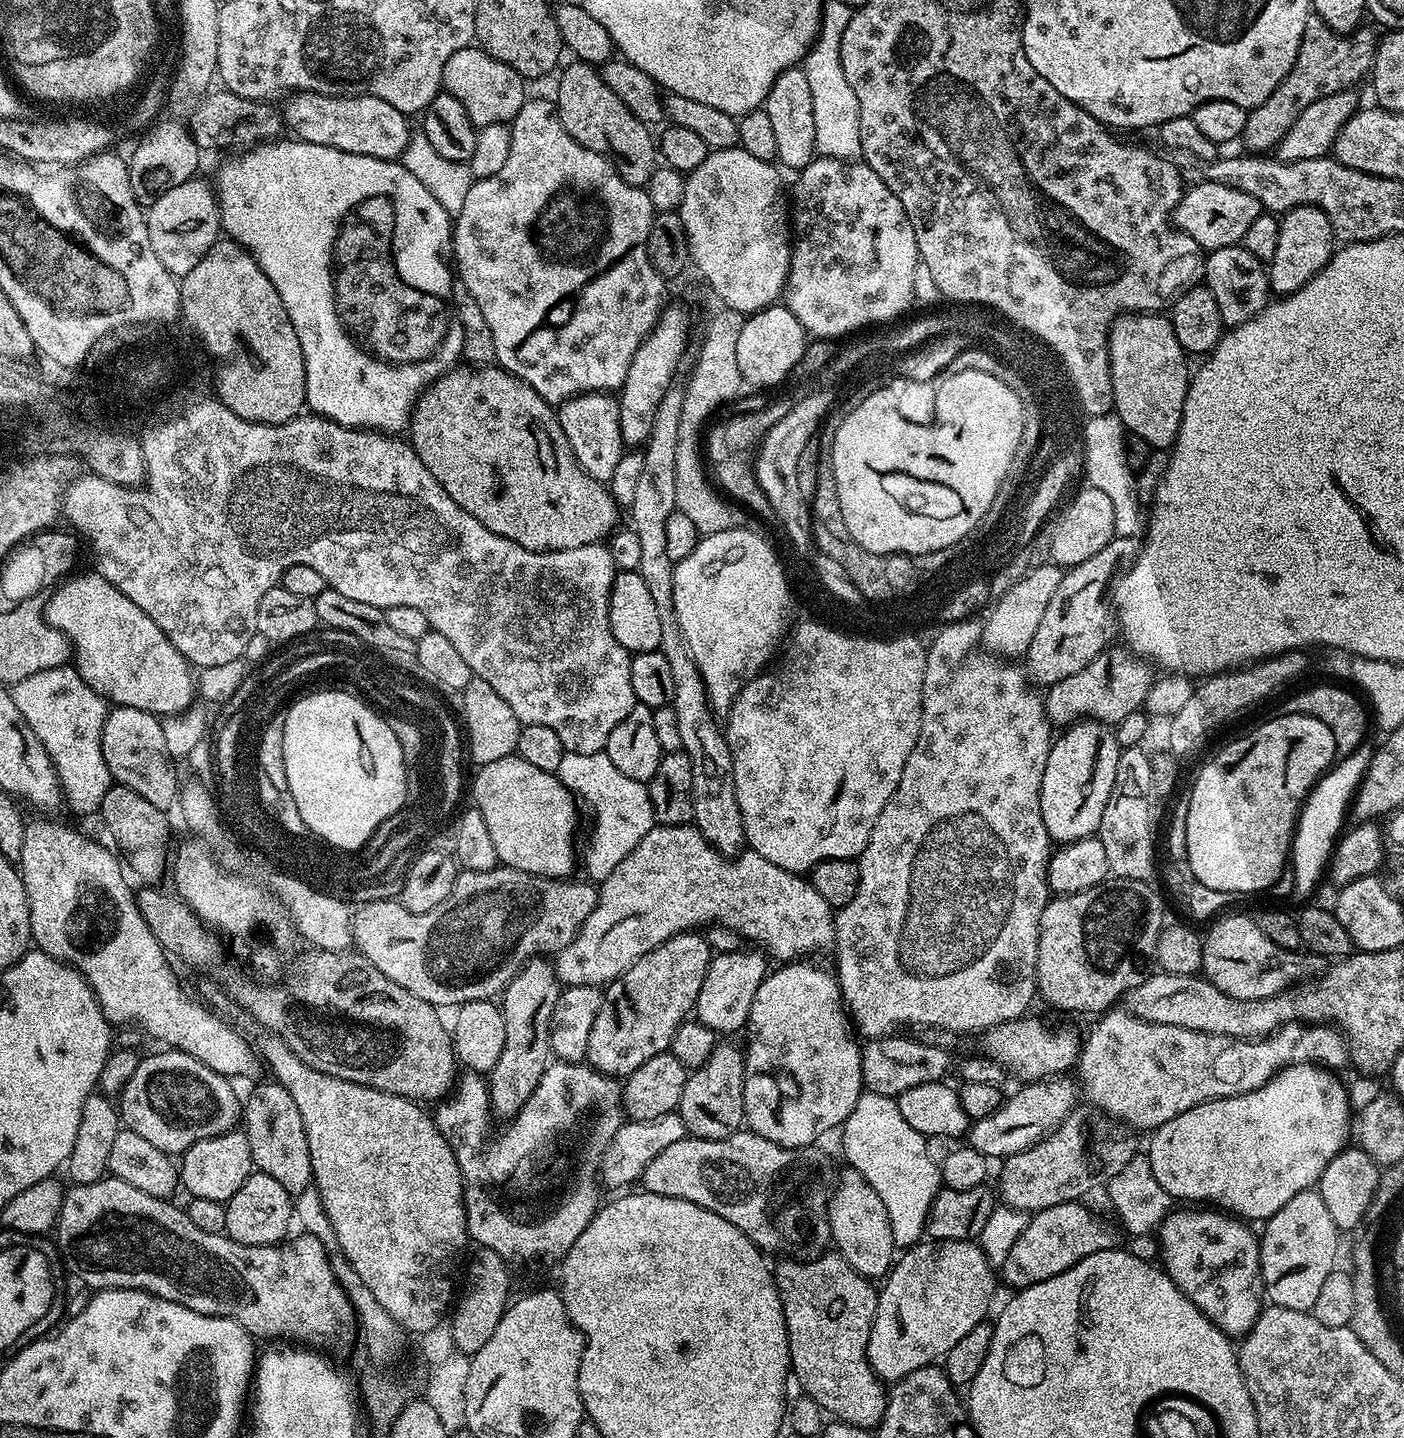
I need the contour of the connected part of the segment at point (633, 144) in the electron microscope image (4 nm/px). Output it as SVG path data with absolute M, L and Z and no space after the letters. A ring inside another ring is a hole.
M572 63L564 73L559 73L554 95L554 107L566 134L574 142L607 156L626 182L647 185L658 167L658 144L653 129L630 114L622 98L606 86L603 75L591 63Z

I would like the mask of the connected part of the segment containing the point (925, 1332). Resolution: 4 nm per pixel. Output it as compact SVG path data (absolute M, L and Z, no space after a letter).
M932 1240L931 1242L914 1244L911 1248L907 1249L907 1251L893 1263L891 1272L888 1273L886 1279L883 1281L883 1284L885 1283L884 1288L882 1284L878 1292L876 1317L872 1323L870 1342L868 1343L868 1364L875 1370L877 1376L885 1382L895 1382L901 1380L906 1374L914 1374L914 1370L935 1365L937 1362L943 1361L944 1355L946 1355L964 1335L970 1334L970 1330L974 1330L974 1326L985 1323L987 1316L984 1315L987 1314L988 1307L992 1304L992 1295L996 1292L996 1276L992 1271L994 1271L994 1265L988 1260L980 1244L970 1240Z

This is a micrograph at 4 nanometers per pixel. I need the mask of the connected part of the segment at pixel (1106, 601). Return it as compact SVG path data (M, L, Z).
M1113 536L1094 558L1086 558L1086 562L1063 573L1058 590L1054 590L1054 598L1046 605L1043 624L1035 631L1026 655L1027 675L1037 685L1051 686L1062 678L1070 678L1070 674L1078 674L1078 670L1090 666L1090 662L1113 643L1118 620L1110 599L1110 585L1132 567L1141 551L1142 544L1137 537Z

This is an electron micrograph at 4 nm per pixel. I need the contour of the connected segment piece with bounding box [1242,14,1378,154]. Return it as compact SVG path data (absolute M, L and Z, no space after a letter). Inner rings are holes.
M1308 15L1306 30L1302 30L1302 42L1298 46L1298 58L1294 58L1290 74L1282 78L1266 102L1248 113L1242 137L1242 144L1248 147L1245 149L1252 154L1271 153L1280 140L1286 138L1286 130L1294 126L1298 114L1302 114L1310 102L1318 102L1318 98L1326 98L1335 92L1355 89L1355 84L1371 73L1377 43L1377 33L1372 33L1367 26L1361 26L1351 34L1341 34L1326 26L1320 16Z

